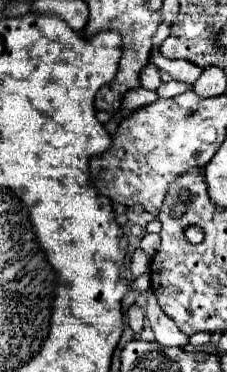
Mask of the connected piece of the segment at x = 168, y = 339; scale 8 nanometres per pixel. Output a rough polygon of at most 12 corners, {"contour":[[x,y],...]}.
{"contour":[[148,292],[146,318],[162,346],[184,348],[190,338]]}

